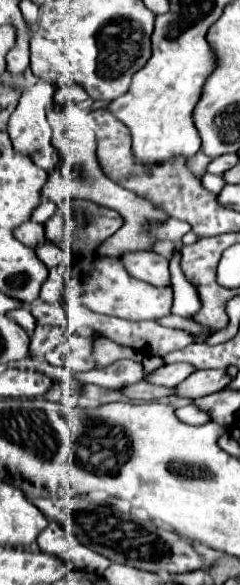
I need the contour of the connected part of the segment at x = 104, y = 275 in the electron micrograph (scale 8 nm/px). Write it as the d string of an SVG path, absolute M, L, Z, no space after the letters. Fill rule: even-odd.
M79 257L71 263L71 275L67 277L67 287L75 291L85 307L95 313L125 317L129 321L143 321L143 319L159 319L169 315L171 311L171 291L169 287L155 287L141 279L131 277L119 257ZM121 305L121 307L111 307Z

